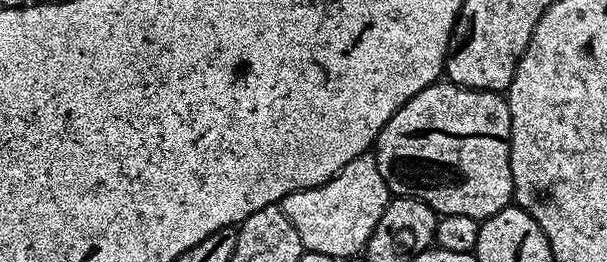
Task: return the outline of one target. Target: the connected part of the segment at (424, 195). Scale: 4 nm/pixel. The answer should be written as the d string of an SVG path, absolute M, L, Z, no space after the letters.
M447 79L435 81L430 87L418 91L414 99L410 99L397 113L382 127L382 131L376 137L374 156L378 172L385 180L386 187L392 197L413 197L422 203L426 203L438 215L449 217L450 215L470 215L481 222L486 217L492 217L498 211L509 208L513 204L512 168L510 167L510 143L512 142L512 128L510 127L510 107L507 100L500 93L492 93L489 89L467 89L456 85Z

